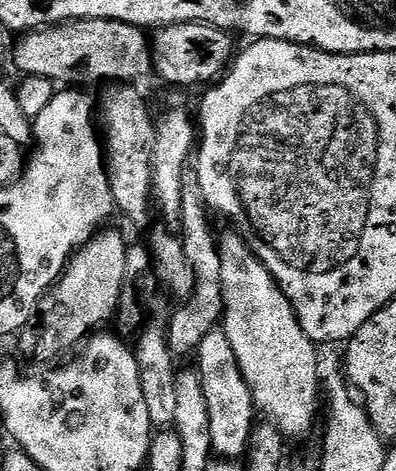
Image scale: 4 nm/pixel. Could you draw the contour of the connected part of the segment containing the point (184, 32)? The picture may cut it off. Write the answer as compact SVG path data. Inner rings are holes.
M199 23L166 25L155 30L155 76L160 76L168 85L205 84L204 86L207 86L215 82L234 60L237 49L235 43L232 42L232 37L233 34L229 30L219 29L213 25L199 25ZM207 81L212 82L207 83Z

